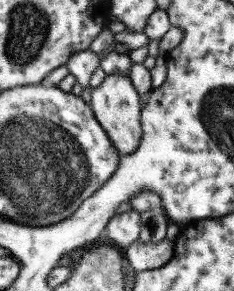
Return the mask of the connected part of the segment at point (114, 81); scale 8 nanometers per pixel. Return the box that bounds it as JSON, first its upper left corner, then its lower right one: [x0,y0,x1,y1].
[89,73,142,156]

